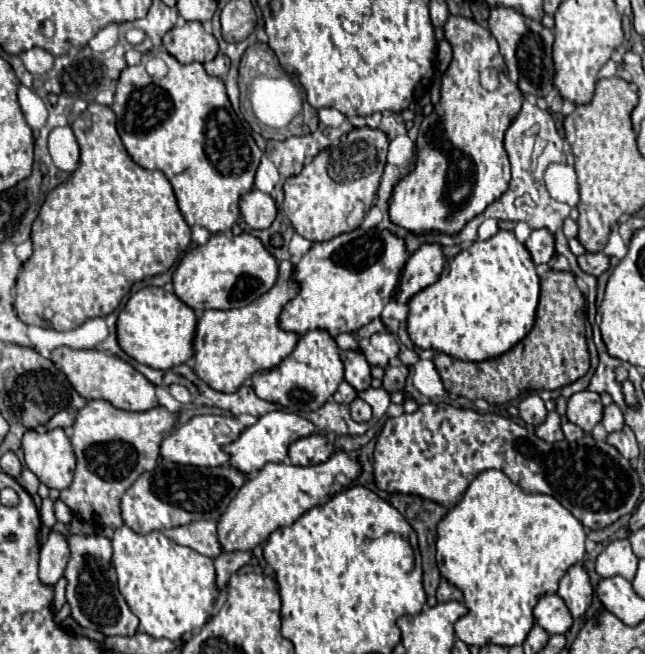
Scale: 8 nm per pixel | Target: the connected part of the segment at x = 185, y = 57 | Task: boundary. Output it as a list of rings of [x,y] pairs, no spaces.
[[[186,21],[182,27],[172,27],[164,39],[164,49],[172,53],[180,63],[212,61],[218,53],[218,41],[204,29],[200,21]]]

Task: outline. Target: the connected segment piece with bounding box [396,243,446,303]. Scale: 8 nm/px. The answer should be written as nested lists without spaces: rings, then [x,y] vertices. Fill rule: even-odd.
[[[424,243],[418,251],[410,255],[406,263],[404,273],[400,277],[396,299],[402,303],[408,303],[412,295],[436,283],[444,269],[444,263],[446,263],[446,257],[442,253],[442,247],[438,243]]]

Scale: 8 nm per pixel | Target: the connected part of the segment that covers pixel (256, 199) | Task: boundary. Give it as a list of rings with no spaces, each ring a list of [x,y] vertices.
[[[252,189],[240,197],[240,213],[252,229],[268,229],[276,219],[276,203],[270,195]]]

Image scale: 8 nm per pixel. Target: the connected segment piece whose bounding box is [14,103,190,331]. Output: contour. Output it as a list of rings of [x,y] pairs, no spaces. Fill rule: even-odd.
[[[88,103],[86,111],[78,119],[74,119],[70,127],[72,127],[72,131],[76,135],[76,141],[80,145],[80,167],[72,173],[68,183],[58,185],[56,189],[52,189],[48,193],[44,205],[40,207],[40,213],[38,213],[34,225],[32,225],[34,253],[22,265],[22,271],[20,271],[18,281],[16,281],[16,297],[14,297],[14,307],[18,311],[20,321],[24,321],[28,325],[38,325],[38,327],[50,327],[54,331],[70,331],[70,329],[80,327],[88,319],[110,315],[120,305],[122,297],[132,289],[132,285],[136,281],[142,281],[148,275],[160,275],[160,273],[168,271],[174,265],[174,261],[178,259],[178,255],[184,253],[188,249],[188,245],[190,245],[190,225],[184,221],[184,217],[182,217],[182,213],[178,209],[178,203],[176,203],[176,197],[174,197],[170,181],[166,179],[166,175],[162,171],[148,171],[148,169],[136,165],[130,159],[130,155],[126,153],[126,149],[124,149],[124,145],[122,145],[122,141],[120,141],[120,137],[116,133],[116,115],[112,113],[110,107],[100,105],[100,103]]]

